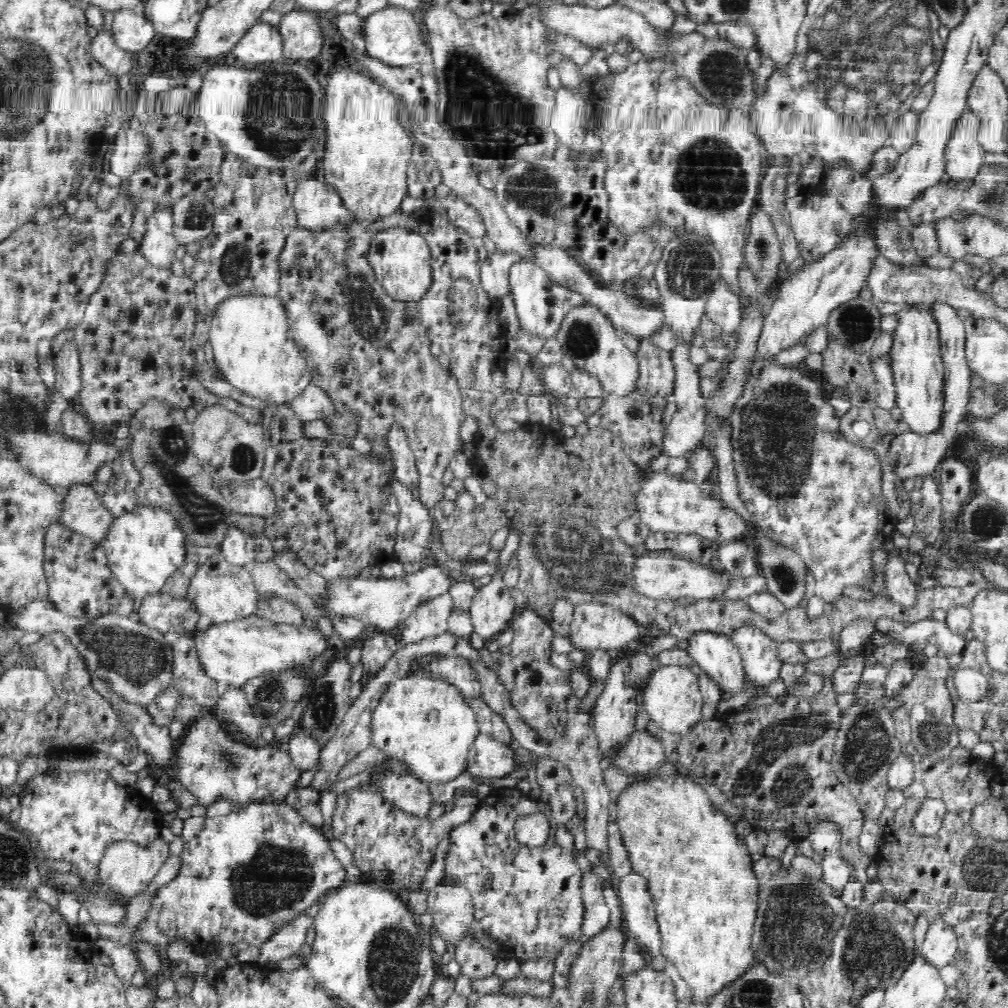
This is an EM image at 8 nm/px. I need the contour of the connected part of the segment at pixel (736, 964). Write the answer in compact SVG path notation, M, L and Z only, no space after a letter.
M651 772L638 774L638 777L646 775L650 775L651 778L646 778L644 782L630 784L619 796L616 796L618 802L615 802L612 806L612 818L615 819L622 843L624 843L624 847L628 851L631 871L643 876L647 880L648 892L655 906L656 920L662 936L662 955L678 969L680 977L688 983L690 987L689 992L693 998L692 1002L702 1003L704 998L708 998L709 1004L713 993L720 992L720 988L724 988L730 981L736 980L737 977L740 977L746 969L752 967L756 962L751 948L751 937L756 918L758 898L758 881L752 870L753 862L748 854L748 847L744 838L736 833L735 824L730 822L730 819L723 814L723 811L714 807L714 804L712 804L706 791L700 784L692 781L692 779L683 778L679 774L668 776L668 778L660 778L660 776L653 776Z

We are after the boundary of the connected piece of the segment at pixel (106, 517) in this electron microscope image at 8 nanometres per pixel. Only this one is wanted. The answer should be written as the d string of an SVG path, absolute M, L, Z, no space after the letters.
M82 484L70 486L60 504L56 522L71 533L86 536L100 544L114 519L101 504L93 488Z

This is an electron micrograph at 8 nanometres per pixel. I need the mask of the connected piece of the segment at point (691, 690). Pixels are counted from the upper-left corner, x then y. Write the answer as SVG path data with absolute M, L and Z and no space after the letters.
M670 664L656 668L643 687L643 695L639 701L649 714L649 720L662 730L676 732L679 736L701 720L703 700L699 680L688 667Z

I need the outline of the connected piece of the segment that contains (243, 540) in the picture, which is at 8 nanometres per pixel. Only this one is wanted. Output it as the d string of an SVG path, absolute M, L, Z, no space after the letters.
M234 524L226 530L219 550L228 562L245 566L254 560L254 542L254 534L250 534L244 527Z

